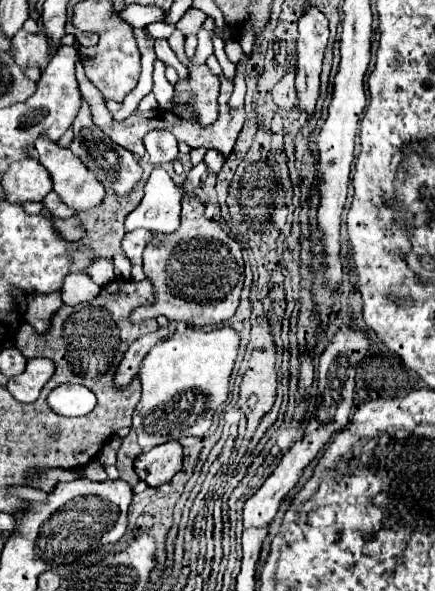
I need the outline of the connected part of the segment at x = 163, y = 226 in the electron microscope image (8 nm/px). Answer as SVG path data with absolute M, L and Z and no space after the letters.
M202 162L202 164L194 166L188 172L186 180L182 184L174 184L172 178L168 176L168 172L164 168L160 168L160 166L154 168L152 174L150 174L150 178L148 178L148 182L146 182L146 186L144 186L146 194L144 194L140 206L134 212L130 212L128 218L126 218L126 230L132 232L132 230L138 230L138 228L146 228L146 230L160 232L160 234L172 234L172 232L176 232L178 226L180 226L180 202L182 202L182 198L186 194L194 192L200 186L200 180L202 180L204 172L206 172L206 164Z

